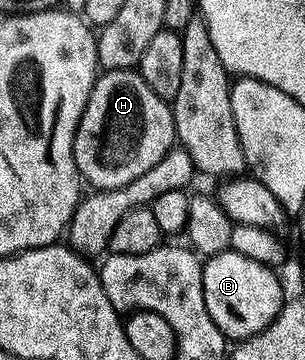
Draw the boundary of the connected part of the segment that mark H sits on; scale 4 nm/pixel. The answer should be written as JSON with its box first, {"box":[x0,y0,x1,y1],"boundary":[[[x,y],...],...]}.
{"box":[72,68,176,190],"boundary":[[[127,68],[97,75],[96,84],[90,90],[90,98],[76,127],[72,153],[81,181],[85,185],[93,184],[93,189],[107,190],[126,186],[134,182],[134,178],[146,174],[150,166],[155,166],[157,162],[162,162],[162,158],[166,158],[176,143],[176,127],[169,101],[160,100],[154,90],[147,88],[139,71]]]}

